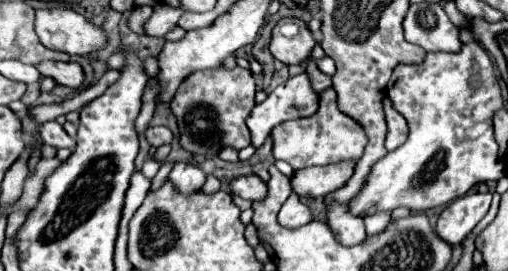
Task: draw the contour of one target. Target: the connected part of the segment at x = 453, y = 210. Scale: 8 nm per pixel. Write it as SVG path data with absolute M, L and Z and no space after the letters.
M466 194L458 200L454 200L438 218L434 232L444 238L448 244L460 244L472 230L474 226L486 216L490 208L492 194Z

